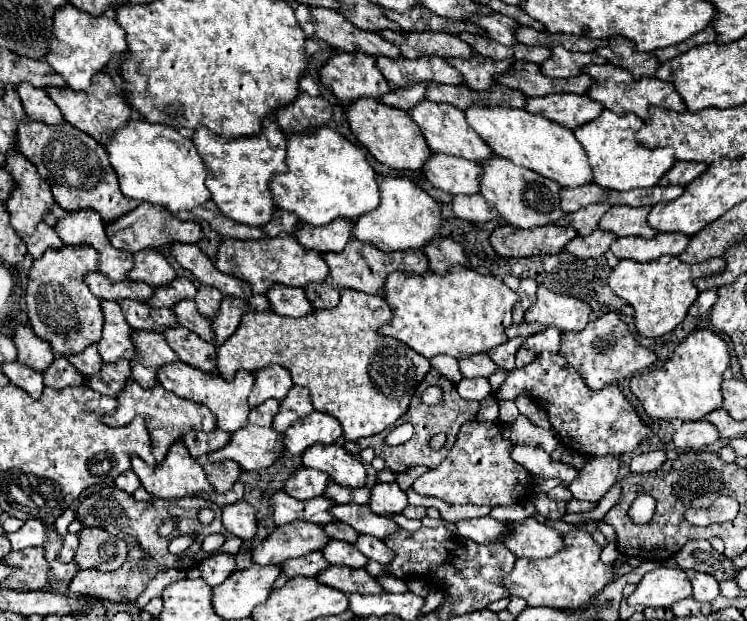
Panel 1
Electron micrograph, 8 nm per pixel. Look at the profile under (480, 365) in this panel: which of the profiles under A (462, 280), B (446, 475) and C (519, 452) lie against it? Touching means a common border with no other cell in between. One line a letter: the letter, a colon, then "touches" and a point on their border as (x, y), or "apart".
A: touches (472, 355)
B: apart
C: apart

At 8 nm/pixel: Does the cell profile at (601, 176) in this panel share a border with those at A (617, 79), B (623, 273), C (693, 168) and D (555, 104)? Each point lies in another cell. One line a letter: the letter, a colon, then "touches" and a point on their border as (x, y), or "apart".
A: touches (624, 114)
B: apart
C: touches (670, 167)
D: touches (589, 121)

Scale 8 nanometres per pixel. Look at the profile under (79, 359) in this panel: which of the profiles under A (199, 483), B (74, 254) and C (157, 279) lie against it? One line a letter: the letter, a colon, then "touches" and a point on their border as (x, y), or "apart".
A: apart
B: touches (81, 351)
C: apart

